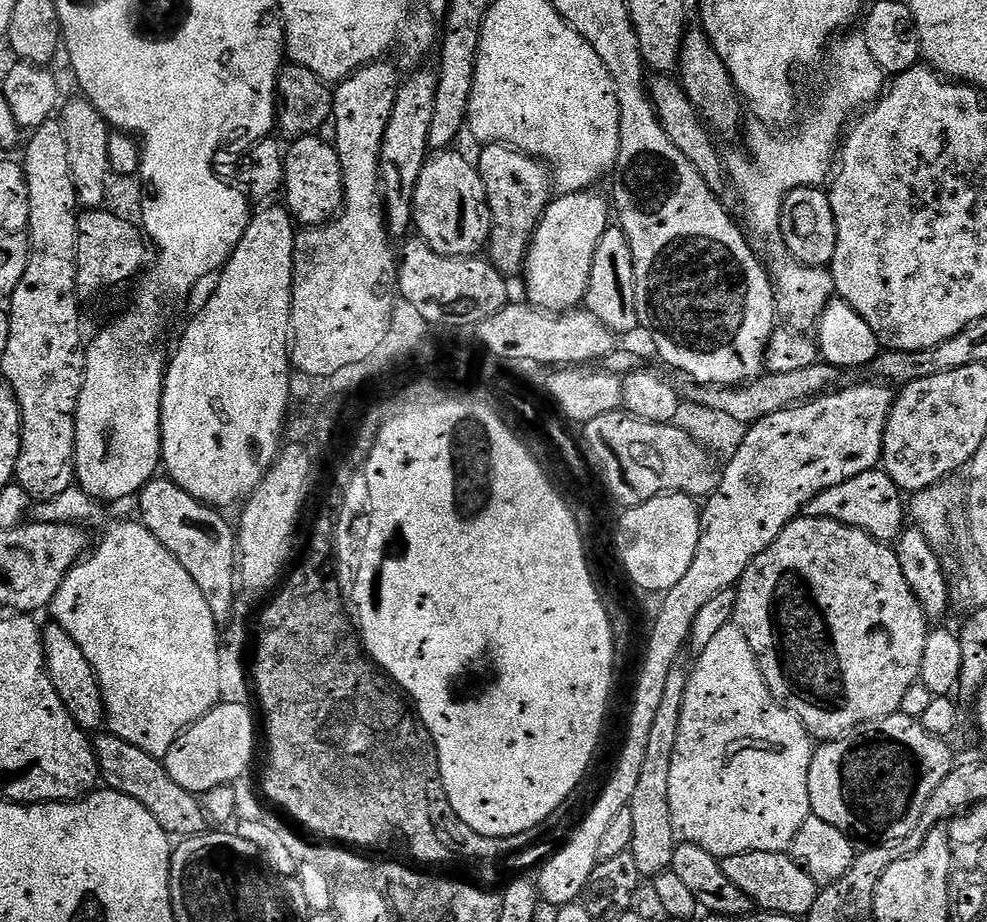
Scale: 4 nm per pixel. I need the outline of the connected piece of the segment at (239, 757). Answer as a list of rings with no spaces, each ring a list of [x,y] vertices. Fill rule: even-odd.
[[[243,701],[218,702],[171,744],[162,767],[178,786],[204,794],[221,784],[235,783],[245,774],[254,754],[254,720],[246,705]]]

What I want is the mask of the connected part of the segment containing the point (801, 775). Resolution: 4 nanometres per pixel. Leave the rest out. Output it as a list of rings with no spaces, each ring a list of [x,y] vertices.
[[[729,622],[724,628],[720,629],[718,634],[714,635],[714,638],[710,641],[710,646],[706,648],[704,652],[699,653],[695,657],[696,659],[696,669],[690,672],[688,677],[688,685],[685,688],[685,700],[682,702],[681,708],[681,720],[678,722],[678,736],[677,745],[674,746],[673,761],[670,765],[670,818],[672,819],[672,825],[676,831],[677,837],[681,841],[687,842],[689,844],[697,844],[702,846],[711,854],[717,858],[723,858],[725,856],[733,856],[734,854],[742,854],[743,852],[782,852],[791,849],[794,838],[802,830],[802,826],[806,821],[812,816],[812,807],[810,806],[810,790],[808,789],[808,775],[810,774],[810,762],[811,758],[808,756],[808,751],[814,748],[814,741],[810,733],[804,736],[806,732],[800,732],[800,728],[804,725],[798,717],[796,717],[795,711],[793,709],[785,706],[781,701],[777,700],[773,696],[771,690],[769,690],[766,682],[764,681],[764,675],[762,670],[758,666],[756,661],[756,655],[754,650],[750,650],[750,642],[746,640],[746,634],[737,627],[735,623]]]

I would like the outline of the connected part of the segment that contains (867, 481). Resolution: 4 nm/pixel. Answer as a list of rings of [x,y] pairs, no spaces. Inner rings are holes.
[[[875,468],[819,492],[806,505],[804,512],[810,517],[830,517],[845,524],[851,524],[855,528],[863,528],[877,539],[892,540],[905,525],[906,506],[905,503],[903,506],[901,497],[903,498],[901,489],[889,478],[888,474]]]

